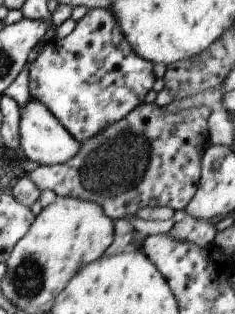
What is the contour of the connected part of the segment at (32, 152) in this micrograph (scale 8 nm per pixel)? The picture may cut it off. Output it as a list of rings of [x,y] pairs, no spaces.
[[[29,97],[26,107],[19,111],[19,145],[27,159],[35,161],[39,166],[41,164],[62,164],[79,151],[80,143],[67,133],[59,120],[56,120],[42,103]]]

